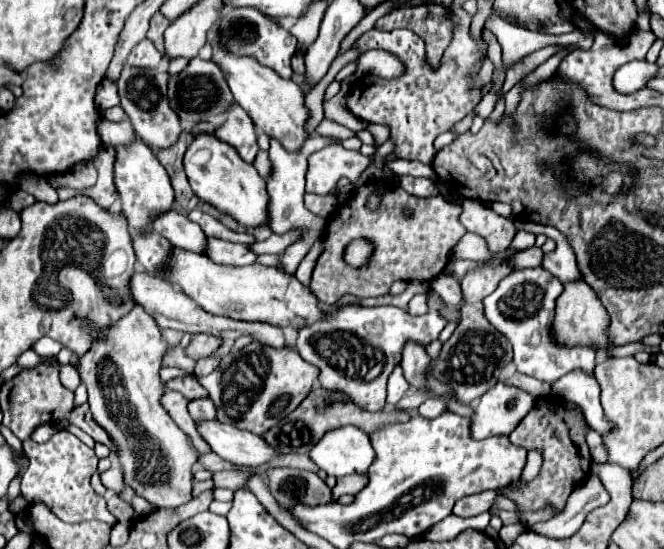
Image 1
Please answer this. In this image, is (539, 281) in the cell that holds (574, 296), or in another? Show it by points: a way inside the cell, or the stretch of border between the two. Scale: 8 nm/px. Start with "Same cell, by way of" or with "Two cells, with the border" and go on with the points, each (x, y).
Two cells, with the border (564, 285), (565, 292), (557, 299), (555, 305), (555, 316), (551, 323), (550, 334), (553, 336), (555, 343), (558, 343), (561, 347), (591, 348)

